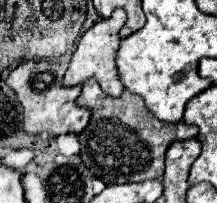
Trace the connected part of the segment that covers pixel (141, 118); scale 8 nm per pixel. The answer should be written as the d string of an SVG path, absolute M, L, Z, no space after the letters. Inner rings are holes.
M95 80L83 84L83 92L77 98L77 106L91 110L91 120L87 128L79 134L81 140L81 160L95 174L95 178L105 184L121 182L145 182L163 176L163 160L171 142L189 140L197 136L197 126L187 126L183 122L169 124L157 120L143 104L141 96L123 90L119 98L109 98L101 92Z

